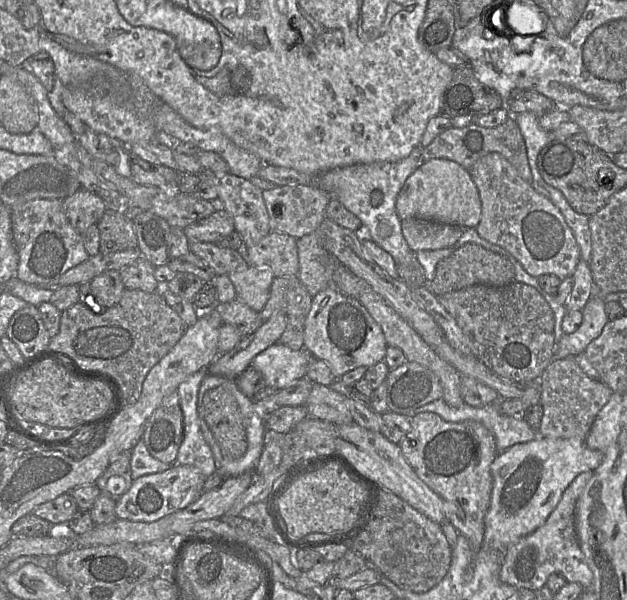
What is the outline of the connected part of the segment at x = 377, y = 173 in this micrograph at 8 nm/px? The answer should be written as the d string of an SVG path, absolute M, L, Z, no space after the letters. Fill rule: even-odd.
M415 147L408 157L390 163L374 163L374 164L358 164L352 166L346 166L342 168L335 168L327 171L323 176L322 184L317 182L314 185L325 185L326 187L319 187L327 191L332 197L336 198L347 210L357 216L362 226L365 228L365 235L374 241L378 246L388 252L394 259L397 265L403 265L407 268L413 268L415 262L417 262L416 254L412 251L403 234L401 227L401 219L396 211L397 196L405 184L408 177L421 165L422 161L422 148ZM381 223L389 224L392 227L392 233L390 236L382 238L379 236L378 227Z

